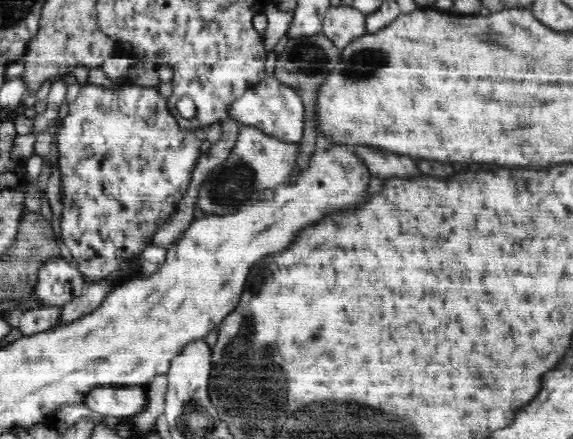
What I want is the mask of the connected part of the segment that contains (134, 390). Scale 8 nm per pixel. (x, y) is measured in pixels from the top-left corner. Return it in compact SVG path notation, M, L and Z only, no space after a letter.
M141 386L105 387L87 392L85 405L98 416L130 417L146 405L146 389Z

